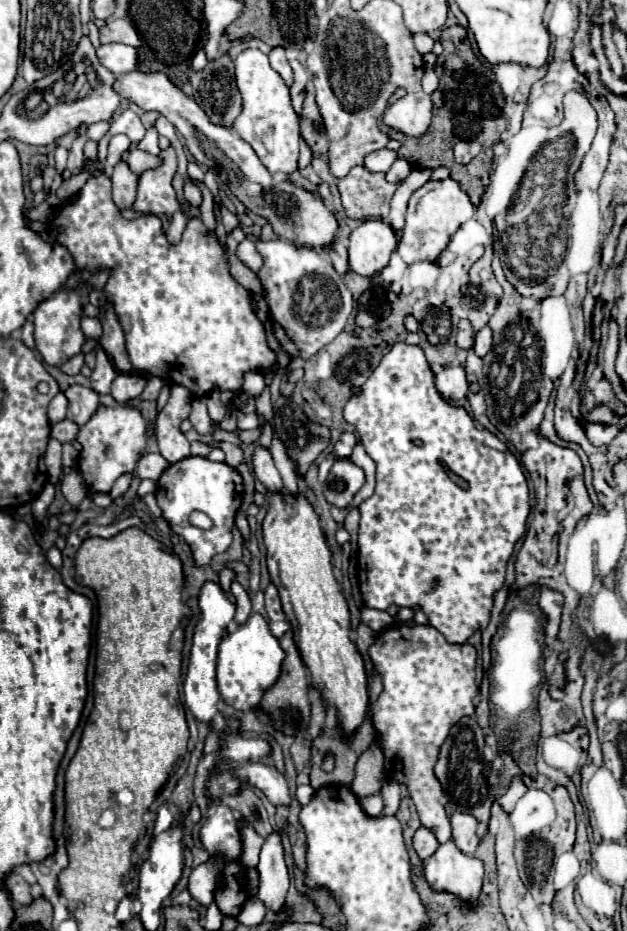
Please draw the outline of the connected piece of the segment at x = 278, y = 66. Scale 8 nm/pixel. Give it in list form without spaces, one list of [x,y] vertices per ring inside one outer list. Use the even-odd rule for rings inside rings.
[[[282,46],[272,48],[272,52],[268,54],[268,58],[270,58],[272,68],[274,68],[276,72],[280,72],[280,76],[284,76],[284,80],[286,80],[288,86],[292,86],[292,68],[290,68],[290,64],[288,64],[288,60],[286,60],[284,48],[282,48]]]

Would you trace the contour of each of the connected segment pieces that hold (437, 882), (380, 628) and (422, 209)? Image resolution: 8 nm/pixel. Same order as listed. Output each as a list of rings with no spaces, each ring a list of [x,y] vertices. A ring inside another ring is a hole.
[[[448,842],[440,844],[434,856],[424,862],[424,876],[432,890],[450,892],[462,904],[474,906],[484,886],[484,862]]]
[[[362,608],[362,622],[366,622],[376,632],[384,632],[396,624],[388,612],[372,610],[372,608]]]
[[[452,178],[446,180],[430,180],[422,188],[418,188],[406,210],[406,226],[402,230],[402,238],[398,242],[398,254],[406,264],[426,260],[434,262],[438,254],[446,248],[452,234],[458,230],[458,226],[466,220],[470,220],[476,214],[476,206],[470,202],[468,194],[460,188],[460,184]]]

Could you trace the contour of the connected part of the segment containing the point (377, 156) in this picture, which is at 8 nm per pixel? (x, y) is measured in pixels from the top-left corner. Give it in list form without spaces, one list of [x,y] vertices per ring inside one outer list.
[[[376,150],[372,154],[368,154],[368,160],[364,162],[364,168],[370,172],[388,172],[390,166],[398,160],[398,152],[396,150]]]

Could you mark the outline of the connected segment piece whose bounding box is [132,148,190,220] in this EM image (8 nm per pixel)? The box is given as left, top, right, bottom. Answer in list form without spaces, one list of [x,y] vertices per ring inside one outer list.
[[[174,148],[160,152],[162,164],[158,168],[148,168],[140,174],[138,180],[138,196],[132,204],[132,210],[138,214],[154,214],[154,216],[166,216],[172,220],[174,212],[182,210],[184,214],[190,212],[188,202],[180,202],[178,194],[172,186],[172,180],[176,176],[178,160]]]

